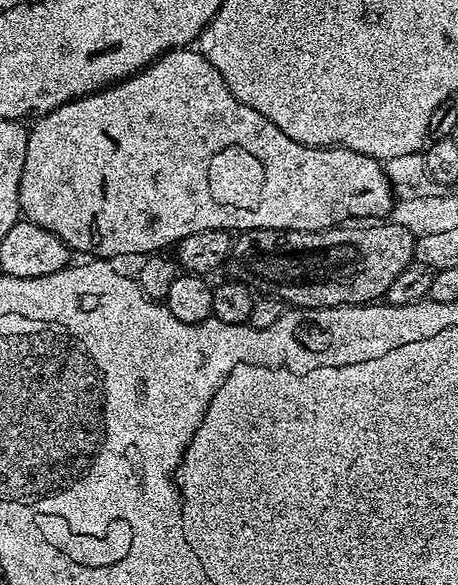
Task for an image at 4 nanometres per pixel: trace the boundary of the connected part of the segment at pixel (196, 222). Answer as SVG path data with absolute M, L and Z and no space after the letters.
M173 49L167 51L165 55L155 59L149 67L144 67L128 79L124 79L121 83L113 83L111 87L103 87L101 91L95 91L93 95L84 95L81 99L75 99L69 103L63 103L58 109L54 109L50 113L39 116L31 124L28 132L28 144L26 145L26 165L22 165L22 181L20 182L20 210L23 218L29 223L37 223L42 225L42 229L50 229L50 233L54 233L61 241L68 246L68 250L73 253L79 253L84 257L95 257L105 261L117 261L123 255L140 255L139 257L147 257L153 253L163 252L165 249L171 248L177 243L181 243L186 237L190 237L190 233L202 233L203 231L213 231L214 229L222 229L239 233L241 231L257 231L258 229L278 229L279 231L326 231L329 227L339 227L347 224L349 221L380 221L385 218L393 210L394 194L391 183L387 179L385 164L377 159L371 159L362 153L354 152L351 148L339 146L334 147L307 147L298 141L294 141L290 137L286 137L286 133L282 133L282 129L278 129L278 125L274 125L274 121L270 121L266 117L262 117L262 113L258 113L258 109L250 109L250 105L242 105L242 101L238 101L238 97L234 97L234 93L230 93L230 89L226 85L226 81L222 81L222 73L218 73L218 69L214 69L214 65L210 65L210 61L206 61L206 57L200 54L196 49Z

